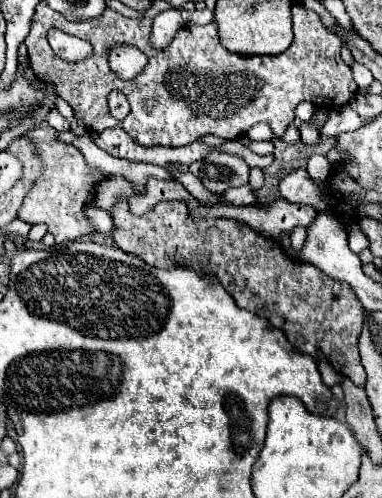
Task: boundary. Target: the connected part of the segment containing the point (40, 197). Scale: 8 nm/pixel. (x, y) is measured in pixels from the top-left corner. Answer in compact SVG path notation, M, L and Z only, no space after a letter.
M43 121L43 125L35 125L35 129L27 131L25 137L37 147L35 155L41 159L43 171L35 179L29 193L25 195L17 211L17 217L31 225L45 223L49 227L49 233L53 233L59 245L65 245L83 235L89 235L93 229L85 219L85 203L93 199L95 185L101 181L101 177L93 175L87 169L83 153L77 147L57 141L57 131L51 129L47 121Z

